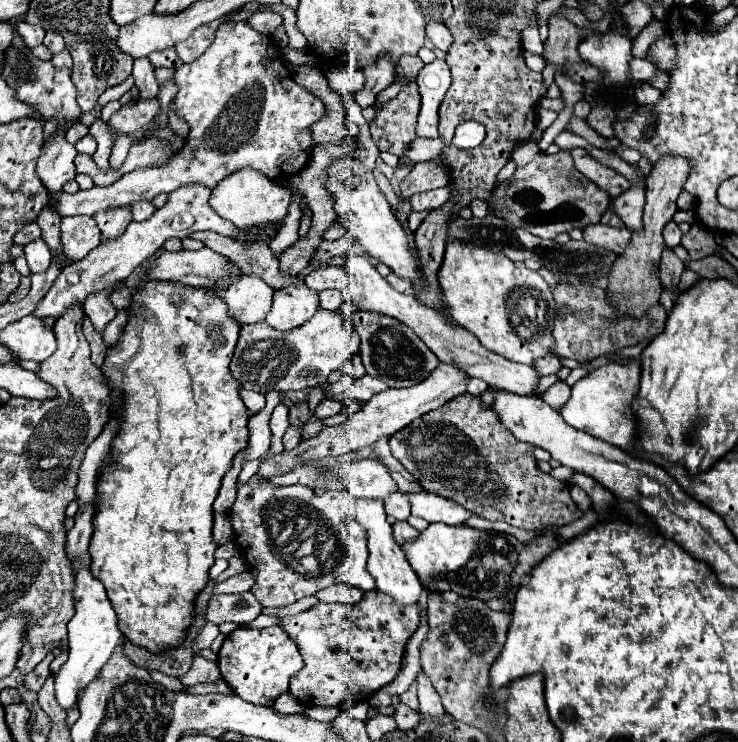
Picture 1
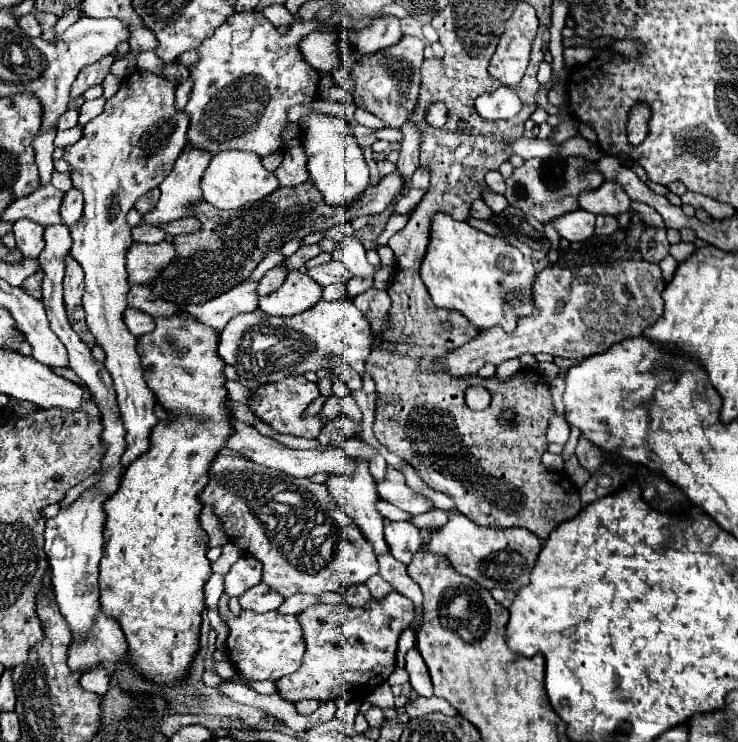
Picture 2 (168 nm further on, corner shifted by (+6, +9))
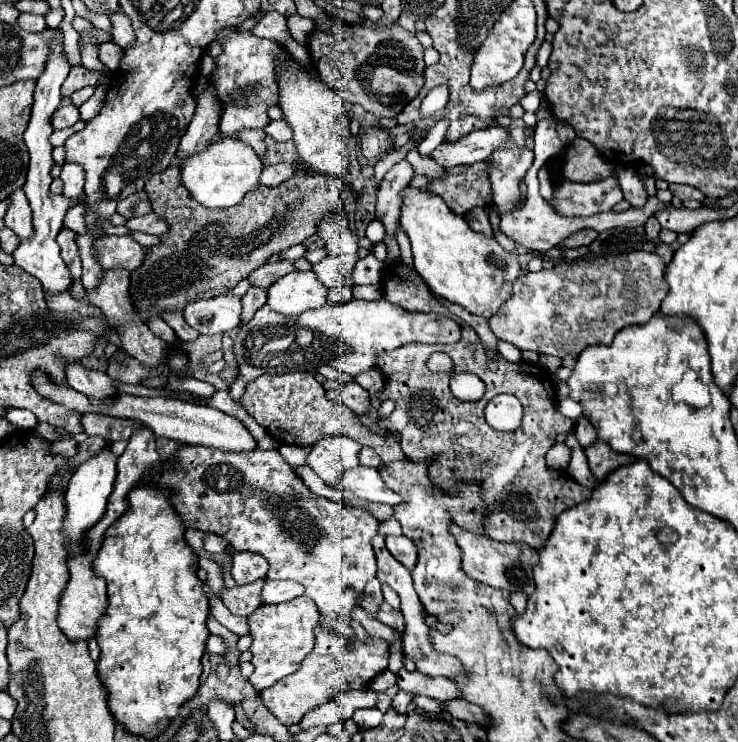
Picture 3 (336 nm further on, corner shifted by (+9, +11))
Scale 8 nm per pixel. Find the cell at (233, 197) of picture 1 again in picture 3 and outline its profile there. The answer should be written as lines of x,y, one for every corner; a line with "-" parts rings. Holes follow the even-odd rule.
225,137
217,143
211,143
203,153
195,153
181,165
181,185
191,193
195,201
205,207
233,207
237,205
245,193
259,185
261,175
261,159
257,153
243,141

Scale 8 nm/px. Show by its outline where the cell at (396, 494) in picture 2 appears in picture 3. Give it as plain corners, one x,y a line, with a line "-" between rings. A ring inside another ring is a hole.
355,467
355,469
347,469
347,473
343,473
343,481
339,481
343,491
353,493
355,497
367,499
367,501
375,501
375,503
385,503
385,505
399,505
403,499
391,491
383,479
379,477
379,471
373,467

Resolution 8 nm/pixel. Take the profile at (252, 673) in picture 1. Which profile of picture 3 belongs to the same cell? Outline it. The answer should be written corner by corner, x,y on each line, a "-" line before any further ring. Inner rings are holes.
297,597
279,605
261,605
249,619
253,645
251,663
255,665
255,691
271,687
281,677
295,673
307,653
313,651
315,645
315,627
319,625
319,611
309,597

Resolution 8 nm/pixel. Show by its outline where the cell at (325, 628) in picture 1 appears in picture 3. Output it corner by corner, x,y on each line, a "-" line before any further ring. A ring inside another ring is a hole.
317,627
317,643
315,649
303,659
299,671
279,679
273,687
265,689
259,697
263,705
283,723
293,725
303,719
307,711
317,705
331,701
335,695
349,689
365,689
375,675
387,669
389,661
389,645
383,639
369,639
367,643
351,641
349,645
341,641
341,637
333,631
325,631

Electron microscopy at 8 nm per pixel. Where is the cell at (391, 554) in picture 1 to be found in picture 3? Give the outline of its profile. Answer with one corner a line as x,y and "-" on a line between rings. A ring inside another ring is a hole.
321,437
307,455
307,465
327,483
339,481
345,469
359,465
361,445
349,437

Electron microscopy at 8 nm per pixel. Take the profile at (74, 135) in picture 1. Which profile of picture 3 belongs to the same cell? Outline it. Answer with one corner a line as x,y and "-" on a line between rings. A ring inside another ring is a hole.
67,105
67,107
59,107
53,117
51,117
51,125
53,129
65,129
71,127
73,123
79,121
79,109
75,105

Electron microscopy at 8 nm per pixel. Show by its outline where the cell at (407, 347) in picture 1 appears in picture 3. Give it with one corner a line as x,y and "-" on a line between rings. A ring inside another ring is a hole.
353,285
355,299
379,299
383,293
377,285

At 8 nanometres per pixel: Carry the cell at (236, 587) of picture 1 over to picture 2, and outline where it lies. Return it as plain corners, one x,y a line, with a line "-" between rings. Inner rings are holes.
240,557
230,571
224,575
224,593
228,597
238,597
246,589
262,581
262,563
254,557

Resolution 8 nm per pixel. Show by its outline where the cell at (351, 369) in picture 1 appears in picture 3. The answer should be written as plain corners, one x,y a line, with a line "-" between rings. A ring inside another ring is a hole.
349,381
347,385
343,385
343,403
359,417
371,413
369,393
361,385
357,385
355,381

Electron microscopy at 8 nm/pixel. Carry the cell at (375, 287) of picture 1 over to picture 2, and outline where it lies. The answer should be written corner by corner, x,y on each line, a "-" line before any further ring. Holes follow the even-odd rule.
346,235
338,245
336,249
332,251
332,259
336,261
342,261
352,277
358,277
358,279
366,279
366,277
372,277
374,275
374,267
368,263
366,259
366,249
362,247
362,243
352,237
352,235

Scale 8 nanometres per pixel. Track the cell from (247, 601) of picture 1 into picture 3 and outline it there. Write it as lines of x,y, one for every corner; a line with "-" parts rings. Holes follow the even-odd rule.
267,581
261,591
263,603
269,603
269,605
291,601
301,595
303,595
303,585
299,585
297,581

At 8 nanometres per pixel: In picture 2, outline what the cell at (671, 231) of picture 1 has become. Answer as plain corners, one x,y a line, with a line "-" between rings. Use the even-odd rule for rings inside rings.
632,203
632,211
636,211
650,227
664,227
662,215
658,215
658,211
654,211
650,205
644,205
644,203

